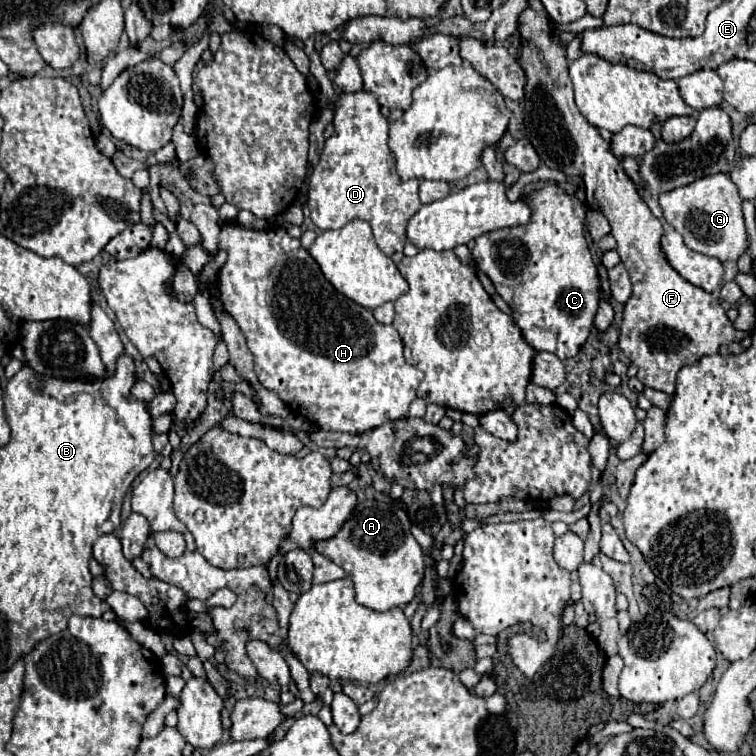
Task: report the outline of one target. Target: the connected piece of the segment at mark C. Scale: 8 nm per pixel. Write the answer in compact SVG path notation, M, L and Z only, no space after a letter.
M551 183L523 195L533 215L529 223L477 237L473 259L509 305L515 325L535 351L549 351L561 361L575 357L587 341L601 299L601 281L583 231L587 205Z

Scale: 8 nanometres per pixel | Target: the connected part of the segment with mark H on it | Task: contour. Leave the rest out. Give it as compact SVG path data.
M223 223L217 249L227 251L227 261L219 269L217 289L225 311L237 321L255 357L259 383L275 391L291 411L299 411L323 431L345 431L359 435L385 421L405 417L423 373L403 359L403 343L393 325L375 321L365 309L339 291L323 277L317 261L301 247L299 239L289 237L285 227L271 231L245 229L237 223Z

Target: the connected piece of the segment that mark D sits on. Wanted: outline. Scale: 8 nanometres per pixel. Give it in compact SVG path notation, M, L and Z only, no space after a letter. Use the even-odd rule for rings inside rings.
M341 93L337 107L335 107L335 133L325 141L325 147L321 151L319 163L313 167L309 175L309 211L311 211L311 221L319 229L339 229L345 223L353 219L363 219L371 225L375 241L379 249L385 255L393 255L395 251L403 251L407 237L405 237L405 227L407 221L419 211L421 201L417 195L419 181L401 181L397 171L395 171L395 157L387 145L387 131L389 131L389 121L381 115L377 99L367 93Z

